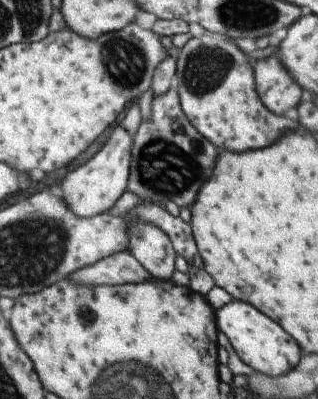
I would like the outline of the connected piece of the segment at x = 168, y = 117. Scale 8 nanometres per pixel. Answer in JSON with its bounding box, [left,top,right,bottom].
[126,88,216,208]

